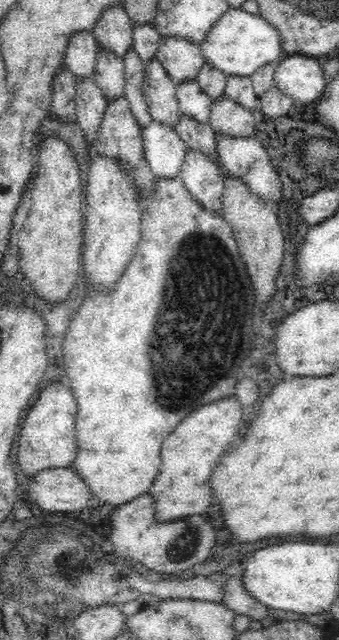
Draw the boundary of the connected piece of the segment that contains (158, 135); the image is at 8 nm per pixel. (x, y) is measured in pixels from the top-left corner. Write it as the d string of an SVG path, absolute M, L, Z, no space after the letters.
M155 119L141 132L144 155L158 178L177 178L188 148L174 127Z

